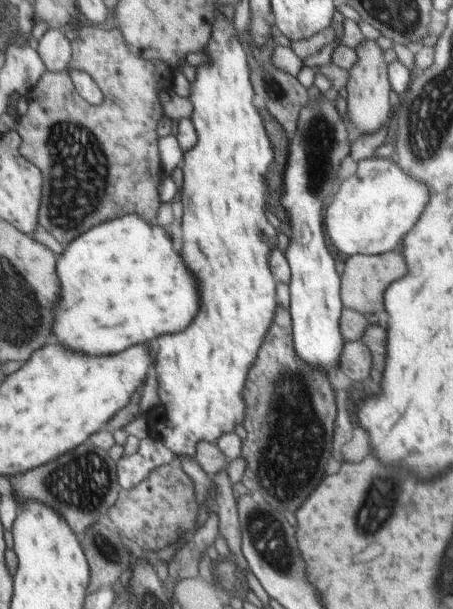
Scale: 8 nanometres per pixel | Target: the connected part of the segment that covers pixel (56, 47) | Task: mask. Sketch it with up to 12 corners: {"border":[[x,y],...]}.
{"border":[[47,29],[36,53],[45,71],[66,69],[70,41],[62,30]]}

